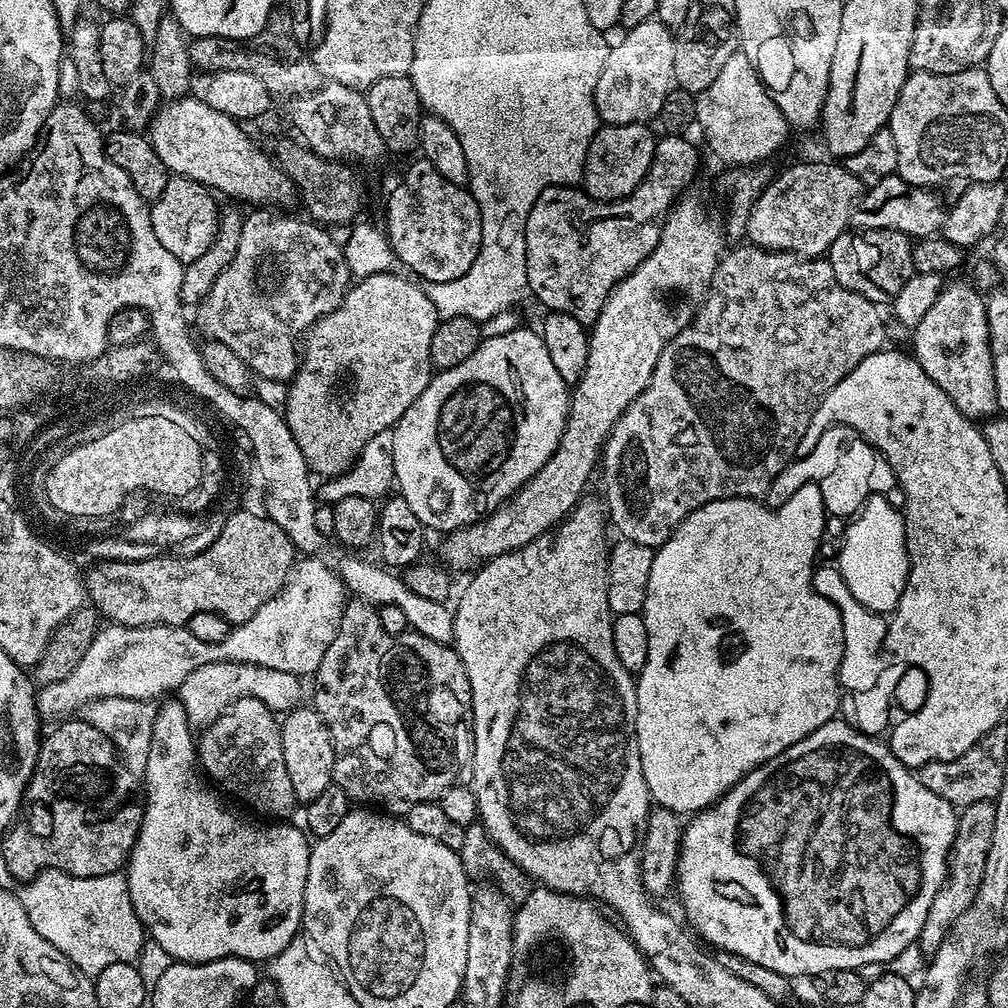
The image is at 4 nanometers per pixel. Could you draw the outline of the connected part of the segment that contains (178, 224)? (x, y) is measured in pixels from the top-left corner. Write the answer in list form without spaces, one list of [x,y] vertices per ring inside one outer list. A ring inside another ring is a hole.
[[[173,175],[166,182],[166,190],[162,190],[160,197],[151,201],[152,225],[154,234],[158,234],[158,242],[162,242],[162,246],[166,246],[166,250],[170,250],[170,254],[174,254],[174,258],[178,258],[183,265],[194,262],[194,258],[202,258],[202,254],[206,254],[206,250],[210,250],[216,241],[216,233],[220,231],[220,208],[215,198],[217,199],[198,181],[191,180],[188,176]]]

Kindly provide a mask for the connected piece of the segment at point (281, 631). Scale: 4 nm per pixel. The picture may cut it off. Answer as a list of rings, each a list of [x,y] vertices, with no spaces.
[[[308,554],[297,559],[288,574],[288,581],[280,588],[280,593],[269,598],[244,624],[235,625],[228,636],[222,638],[222,642],[202,642],[194,638],[194,634],[190,634],[187,626],[144,624],[140,628],[128,628],[124,624],[109,623],[104,626],[108,628],[102,629],[97,636],[93,635],[89,639],[88,649],[69,676],[43,685],[48,696],[54,694],[54,698],[66,698],[58,700],[58,708],[46,710],[46,718],[58,718],[58,710],[63,710],[65,714],[71,713],[76,704],[80,706],[101,696],[151,701],[152,696],[160,696],[170,688],[179,689],[190,670],[198,670],[198,666],[205,666],[206,663],[236,660],[239,664],[261,664],[301,678],[311,677],[319,668],[326,650],[330,650],[330,642],[334,642],[338,634],[346,603],[346,589],[339,571],[333,565],[331,568],[326,561],[319,560],[320,558],[319,555]]]

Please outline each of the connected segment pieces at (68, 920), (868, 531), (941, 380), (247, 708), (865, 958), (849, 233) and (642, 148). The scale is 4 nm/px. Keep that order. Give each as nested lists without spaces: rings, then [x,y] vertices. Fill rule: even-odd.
[[[45,870],[27,881],[26,886],[19,889],[20,904],[26,910],[34,930],[50,942],[72,965],[82,974],[95,978],[106,966],[114,966],[114,962],[133,963],[140,955],[146,939],[144,925],[141,924],[134,906],[130,902],[127,879],[120,872],[107,872],[104,876],[72,876],[69,872]]]
[[[876,492],[869,495],[849,524],[836,566],[860,607],[871,613],[893,613],[910,566],[903,513]]]
[[[956,280],[953,284],[945,283],[941,287],[934,306],[926,310],[922,322],[918,322],[911,333],[911,351],[925,374],[943,390],[946,398],[950,398],[950,402],[962,415],[973,422],[983,422],[997,415],[998,394],[994,390],[994,366],[988,341],[988,319],[984,310],[986,300],[971,283],[968,284]]]
[[[244,696],[201,732],[204,733],[200,736],[198,764],[213,785],[219,786],[225,793],[233,792],[238,799],[245,800],[250,807],[268,816],[264,818],[291,817],[288,815],[292,807],[297,807],[298,801],[294,786],[290,786],[290,774],[286,774],[286,758],[282,758],[277,713],[258,698]]]
[[[833,718],[828,724],[802,738],[802,742],[794,742],[794,746],[782,750],[782,754],[745,772],[743,778],[733,784],[716,803],[695,813],[689,819],[692,821],[683,825],[674,888],[677,893],[680,891],[680,904],[684,907],[685,916],[683,919],[686,924],[688,919],[689,924],[687,927],[701,941],[704,939],[705,945],[713,944],[721,948],[724,954],[758,962],[758,966],[766,966],[766,970],[774,970],[789,978],[814,978],[822,970],[844,968],[844,960],[840,960],[840,956],[856,956],[856,960],[848,960],[848,968],[857,969],[860,964],[880,963],[880,956],[872,956],[872,952],[864,948],[864,940],[868,940],[868,936],[876,936],[876,932],[884,928],[884,920],[888,920],[888,916],[896,916],[896,912],[904,908],[904,896],[908,896],[908,940],[911,944],[919,941],[926,914],[930,914],[930,902],[934,902],[934,894],[938,894],[948,874],[948,852],[954,842],[958,812],[950,802],[938,798],[938,794],[930,794],[930,790],[922,786],[919,775],[898,762],[887,743],[879,744],[878,741],[871,735],[857,731],[843,719]],[[910,834],[916,834],[922,842],[914,840]]]
[[[862,228],[859,230],[846,230],[829,246],[826,258],[834,270],[834,278],[846,290],[854,294],[862,294],[862,298],[872,301],[877,306],[884,306],[891,301],[892,297],[906,286],[906,282],[914,275],[912,267],[913,241],[904,232],[898,230],[870,230]]]
[[[604,124],[597,127],[584,159],[583,191],[595,200],[626,198],[646,178],[654,158],[657,137],[648,124]]]

